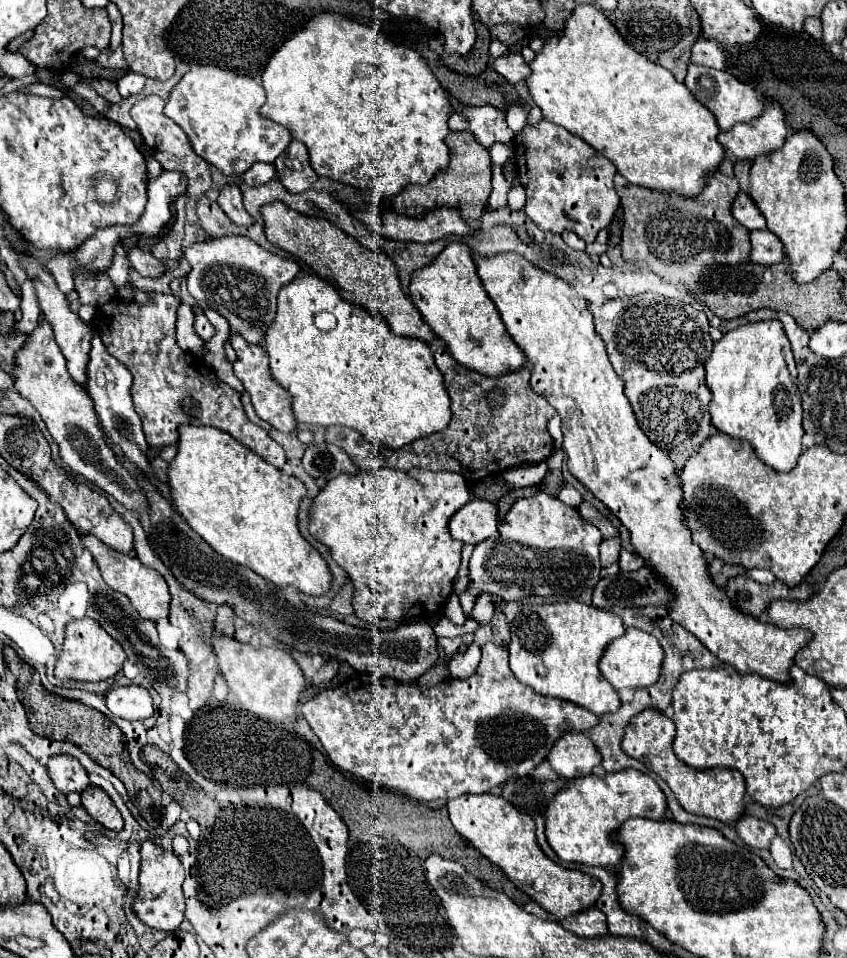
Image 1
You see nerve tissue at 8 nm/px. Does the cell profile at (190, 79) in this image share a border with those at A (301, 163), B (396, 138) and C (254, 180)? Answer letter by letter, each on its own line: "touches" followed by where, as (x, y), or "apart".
A: touches (283, 151)
B: touches (270, 118)
C: touches (253, 164)

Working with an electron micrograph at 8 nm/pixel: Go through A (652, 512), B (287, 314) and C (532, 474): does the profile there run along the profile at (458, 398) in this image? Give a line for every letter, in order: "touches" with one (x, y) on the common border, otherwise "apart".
A: touches (536, 392)
B: touches (418, 438)
C: touches (522, 464)

